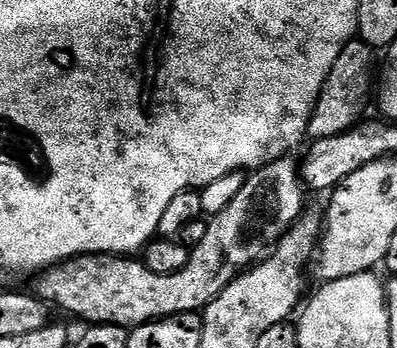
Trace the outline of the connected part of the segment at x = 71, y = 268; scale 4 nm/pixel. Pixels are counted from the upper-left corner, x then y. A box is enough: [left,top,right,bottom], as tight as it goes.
[36,158,307,330]

